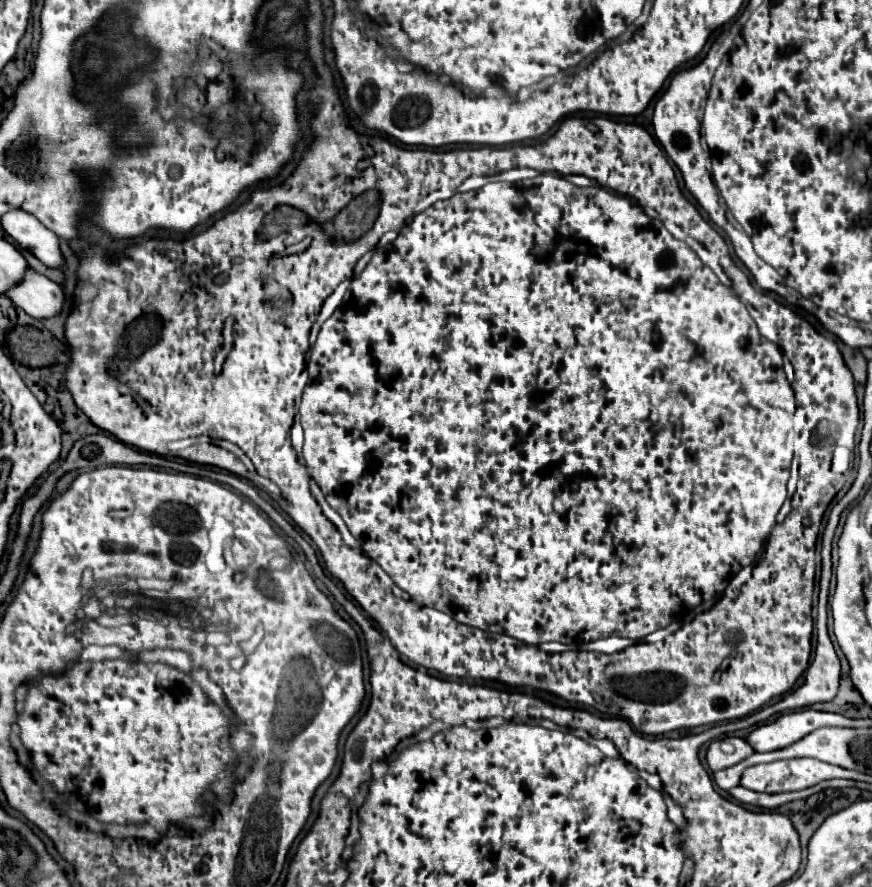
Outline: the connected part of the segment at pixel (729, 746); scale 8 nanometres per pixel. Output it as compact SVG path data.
M734 736L732 738L722 738L722 740L714 740L708 746L706 762L708 762L708 768L712 772L716 772L716 770L738 764L740 760L748 758L752 752L754 752L752 746L742 738L734 738Z

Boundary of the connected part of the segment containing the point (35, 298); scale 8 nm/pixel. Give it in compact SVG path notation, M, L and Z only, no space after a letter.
M26 268L22 280L10 286L6 296L36 320L56 316L64 304L62 286L32 268Z

